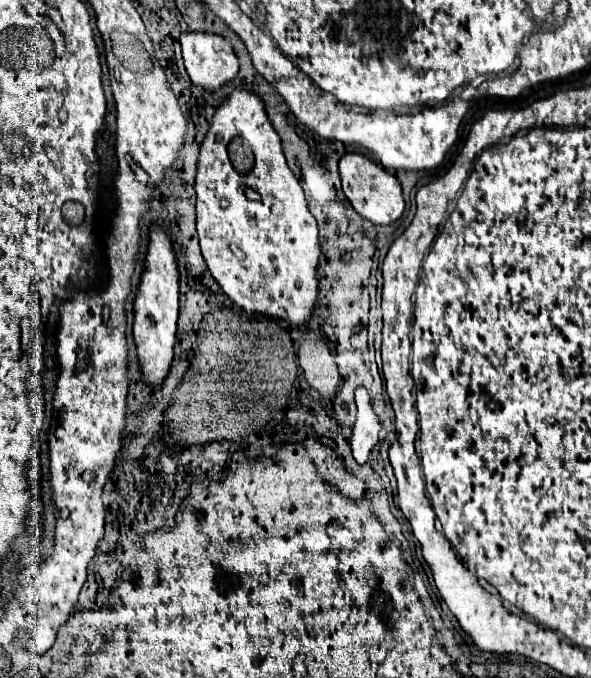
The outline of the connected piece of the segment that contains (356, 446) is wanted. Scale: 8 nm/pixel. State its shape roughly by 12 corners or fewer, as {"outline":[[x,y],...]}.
{"outline":[[362,388],[352,432],[352,452],[358,464],[370,458],[378,444],[378,416]]}

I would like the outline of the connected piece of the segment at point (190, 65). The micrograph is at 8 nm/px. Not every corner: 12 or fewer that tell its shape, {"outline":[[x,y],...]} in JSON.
{"outline":[[180,36],[186,72],[204,92],[238,74],[222,36]]}

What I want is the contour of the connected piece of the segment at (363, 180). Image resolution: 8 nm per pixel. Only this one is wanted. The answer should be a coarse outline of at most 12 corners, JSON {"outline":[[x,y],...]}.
{"outline":[[362,154],[340,158],[342,190],[372,224],[404,212],[394,174]]}

